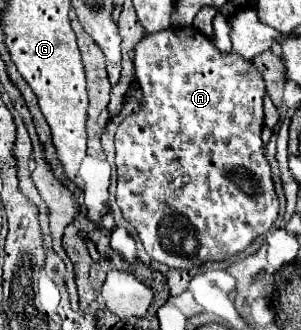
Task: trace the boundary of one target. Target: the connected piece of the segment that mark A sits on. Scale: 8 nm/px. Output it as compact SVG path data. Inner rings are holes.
M189 26L189 28L167 28L167 30L157 32L157 34L147 34L147 36L135 46L135 60L133 60L133 64L135 64L135 78L137 78L137 82L139 82L139 86L141 86L141 92L143 92L143 104L141 104L141 110L139 110L139 118L141 118L141 124L147 126L147 132L151 132L151 134L119 134L119 128L117 128L117 134L115 134L115 150L117 150L117 158L115 158L115 162L117 162L117 206L121 208L123 218L137 230L137 234L139 234L139 238L141 238L141 242L143 242L145 252L147 252L153 260L157 260L157 262L161 262L161 264L167 264L167 266L171 266L171 268L193 268L193 266L201 266L201 264L205 264L205 262L225 260L225 258L229 258L229 256L241 252L241 250L245 250L257 236L265 234L265 232L273 226L273 222L277 220L277 212L279 212L279 200L277 200L277 194L275 194L275 188L273 188L271 170L269 170L269 164L267 164L267 160L265 160L265 148L263 148L263 142L261 142L263 96L265 96L263 78L259 76L259 72L255 72L255 68L253 68L253 64L251 64L249 60L239 58L239 54L235 54L235 52L221 54L207 36L203 36L201 32L195 32L195 28L191 28L191 26Z

